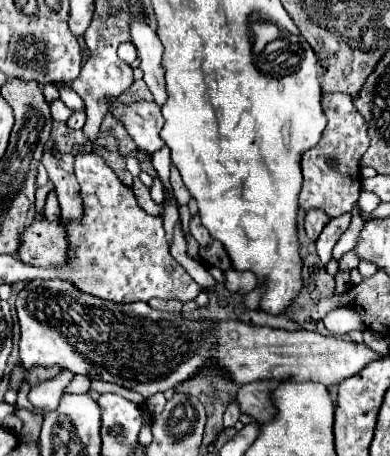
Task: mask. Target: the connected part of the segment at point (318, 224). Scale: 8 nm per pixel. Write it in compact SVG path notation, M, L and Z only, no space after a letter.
M317 208L309 210L307 216L305 216L305 230L307 230L307 236L309 236L311 240L315 240L315 238L321 234L321 230L325 228L325 224L327 224L329 220L331 220L331 218L329 218L323 210L317 210Z

